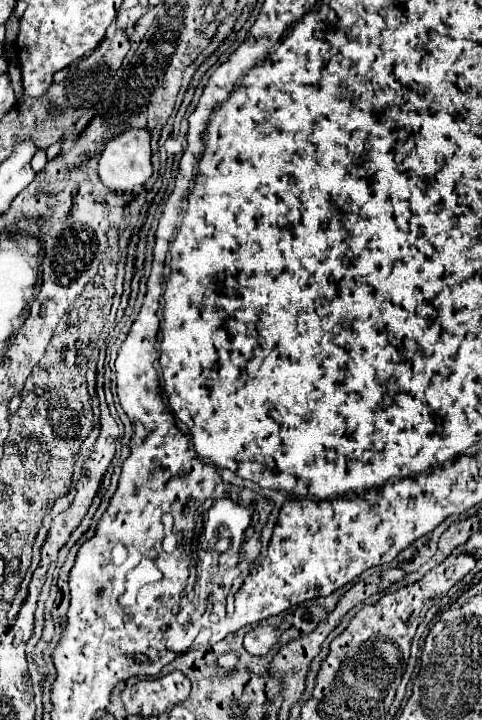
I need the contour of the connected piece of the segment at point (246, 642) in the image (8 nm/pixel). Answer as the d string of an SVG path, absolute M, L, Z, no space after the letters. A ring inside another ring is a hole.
M255 627L251 629L245 639L243 639L243 647L247 649L247 653L263 657L269 653L269 649L279 641L279 633L275 627Z

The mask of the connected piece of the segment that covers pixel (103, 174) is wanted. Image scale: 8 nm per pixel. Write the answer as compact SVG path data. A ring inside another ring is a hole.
M129 129L105 145L105 151L101 153L101 159L99 159L99 177L105 183L105 187L119 193L131 193L151 177L153 165L151 165L149 139L151 139L151 133L147 129Z

